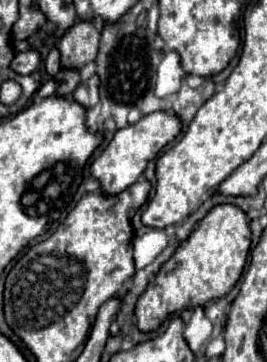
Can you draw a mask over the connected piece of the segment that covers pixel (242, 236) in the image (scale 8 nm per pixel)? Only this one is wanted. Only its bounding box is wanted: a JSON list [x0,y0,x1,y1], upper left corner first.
[137,205,251,333]

